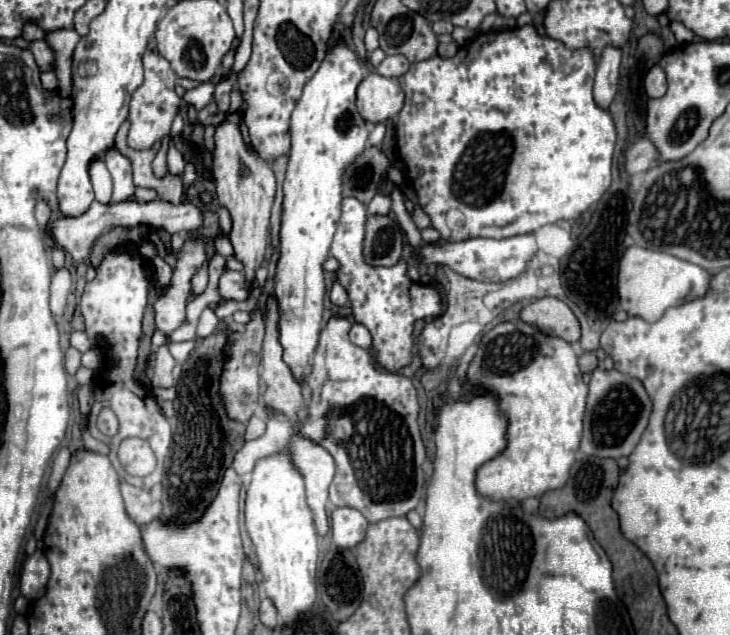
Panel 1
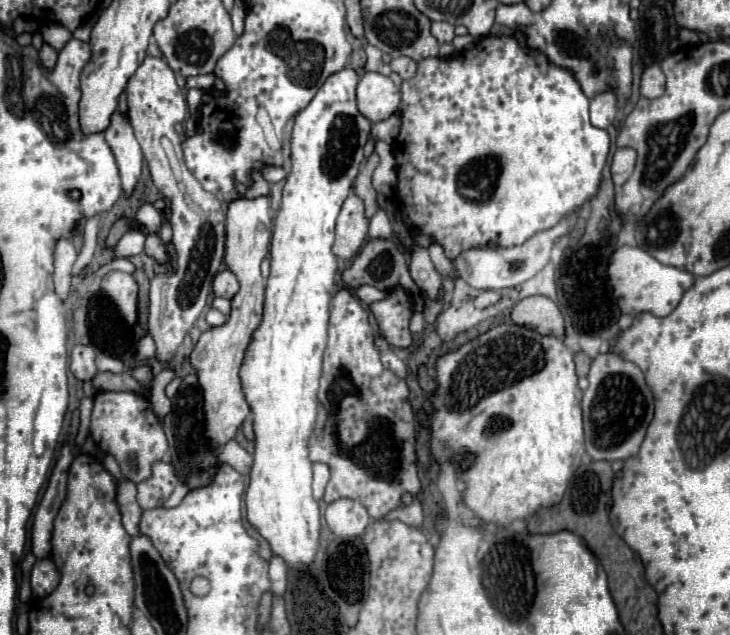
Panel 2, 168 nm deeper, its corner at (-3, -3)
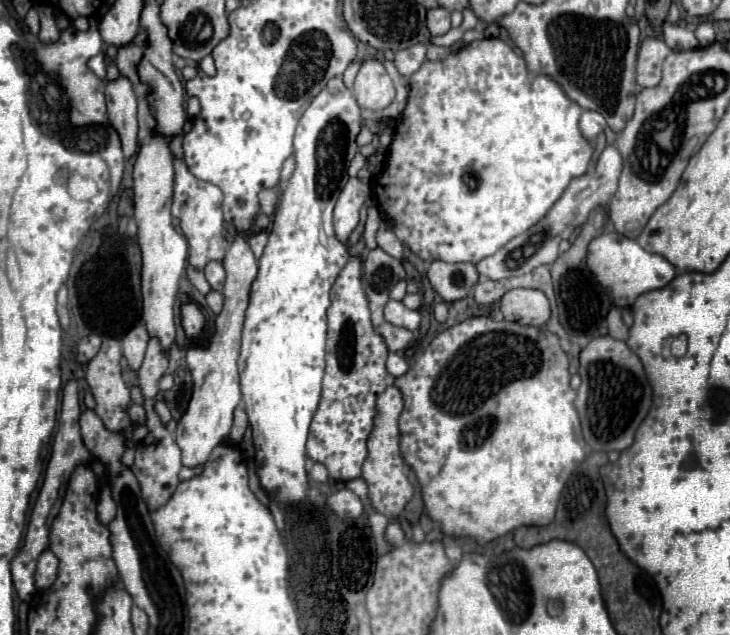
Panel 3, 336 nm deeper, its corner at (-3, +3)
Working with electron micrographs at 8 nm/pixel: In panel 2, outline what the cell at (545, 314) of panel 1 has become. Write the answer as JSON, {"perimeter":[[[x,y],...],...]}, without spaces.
{"perimeter":[[[528,296],[520,300],[510,314],[512,322],[526,326],[544,336],[564,338],[564,318],[558,306],[546,296]]]}

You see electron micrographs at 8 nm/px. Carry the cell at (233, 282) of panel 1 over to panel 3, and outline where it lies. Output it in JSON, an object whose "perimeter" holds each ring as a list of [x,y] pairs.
{"perimeter":[[[210,262],[210,264],[204,268],[204,274],[206,274],[206,280],[210,282],[212,290],[222,292],[224,280],[226,280],[226,272],[224,272],[222,264],[220,264],[220,262]]]}

